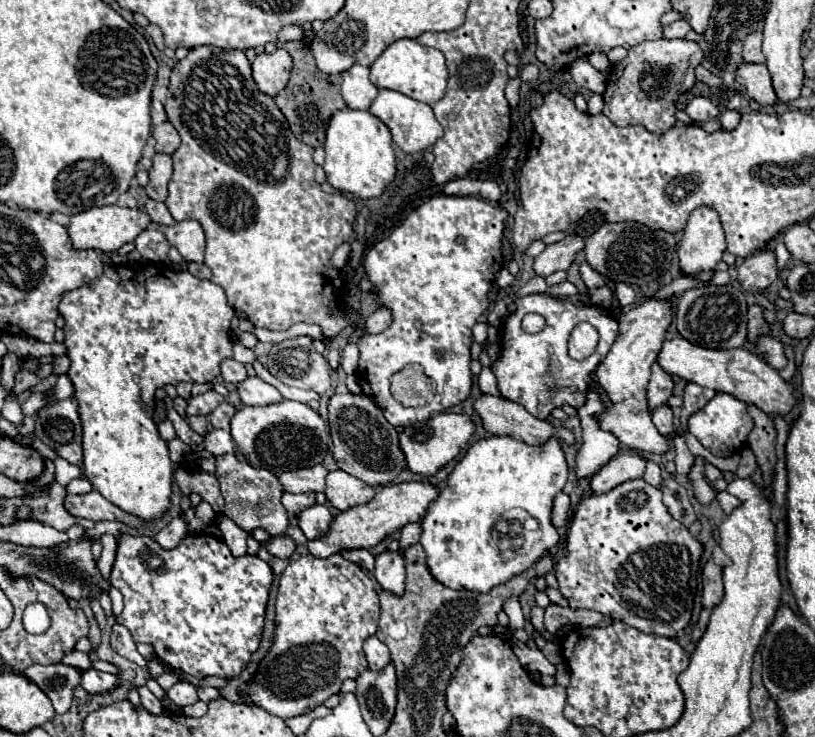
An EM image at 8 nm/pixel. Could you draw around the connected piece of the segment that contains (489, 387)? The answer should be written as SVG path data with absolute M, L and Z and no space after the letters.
M483 368L483 370L481 370L481 374L479 374L479 378L477 378L477 384L479 384L479 388L481 388L483 394L501 396L501 392L499 392L499 388L497 388L497 378L493 376L491 368Z

